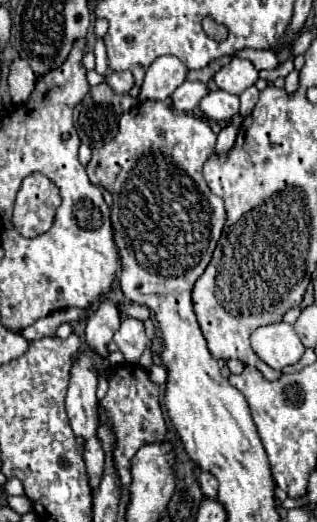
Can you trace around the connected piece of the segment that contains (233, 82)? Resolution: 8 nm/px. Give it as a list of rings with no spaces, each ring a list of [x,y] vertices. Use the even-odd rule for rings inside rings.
[[[237,56],[231,58],[231,62],[223,68],[213,76],[213,82],[217,84],[217,88],[227,90],[231,94],[241,94],[245,88],[253,86],[259,78],[253,64],[249,64],[249,60],[237,58]],[[223,68],[231,68],[231,70],[223,70]]]

